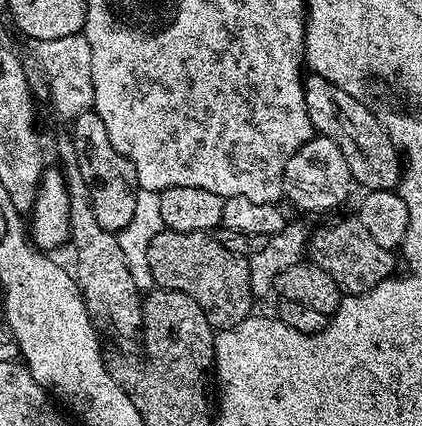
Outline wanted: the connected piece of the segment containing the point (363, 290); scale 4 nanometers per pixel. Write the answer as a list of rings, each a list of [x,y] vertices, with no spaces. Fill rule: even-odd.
[[[360,217],[345,218],[334,226],[325,226],[311,238],[312,261],[321,265],[346,295],[366,294],[385,279],[394,277],[398,255],[371,240],[371,232],[363,228]]]

